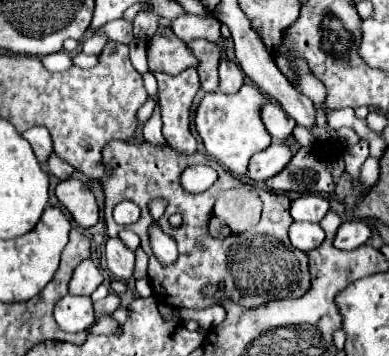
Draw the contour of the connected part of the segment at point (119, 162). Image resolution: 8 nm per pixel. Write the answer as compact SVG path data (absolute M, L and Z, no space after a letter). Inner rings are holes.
M113 140L103 148L103 160L101 164L107 168L107 174L101 178L101 186L105 192L105 220L107 220L107 234L117 236L117 232L123 228L119 226L111 212L115 204L121 200L133 200L141 208L141 218L135 224L129 224L127 228L139 234L141 246L149 256L149 268L147 276L153 286L153 294L159 302L165 302L173 308L207 308L219 302L219 298L231 298L239 302L241 306L257 306L275 298L295 298L307 292L309 288L309 268L307 268L307 254L293 248L287 230L293 224L289 214L289 196L271 192L261 188L259 198L263 200L263 216L259 224L243 234L229 236L225 240L215 240L207 232L209 212L213 210L213 198L217 198L219 192L225 192L233 188L235 178L213 158L205 158L203 154L196 152L193 155L175 152L169 146L155 146L151 142L119 142ZM191 164L207 164L217 170L219 178L217 182L201 192L191 194L183 190L181 186L181 172ZM153 198L165 198L169 202L165 214L155 222L147 210L149 200ZM179 213L183 216L183 226L179 230L173 230L169 226L168 217ZM157 224L165 234L175 238L179 258L165 266L157 260L149 246L149 228ZM207 286L219 286L219 290L213 296L207 296Z

